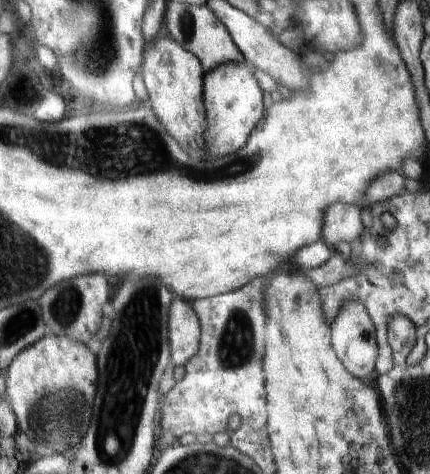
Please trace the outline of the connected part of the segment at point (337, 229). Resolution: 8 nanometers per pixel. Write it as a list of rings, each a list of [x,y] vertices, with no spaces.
[[[342,202],[329,206],[325,212],[321,240],[337,245],[339,242],[351,242],[361,236],[364,232],[361,208],[362,205],[359,204]]]

